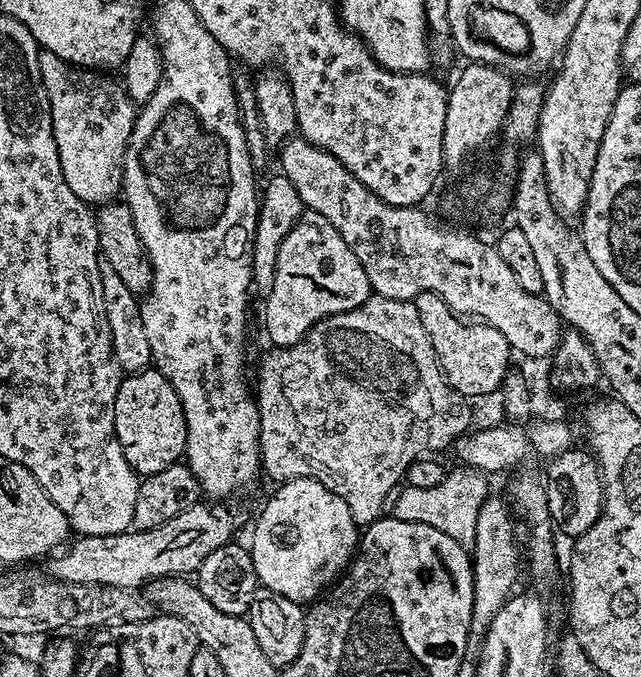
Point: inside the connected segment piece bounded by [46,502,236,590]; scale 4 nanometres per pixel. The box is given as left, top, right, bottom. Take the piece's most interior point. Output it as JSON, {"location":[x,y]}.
{"location":[129,560]}

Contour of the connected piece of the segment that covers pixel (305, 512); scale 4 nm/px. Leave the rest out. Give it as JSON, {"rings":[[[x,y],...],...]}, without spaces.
{"rings":[[[294,478],[277,488],[265,502],[252,532],[252,565],[257,581],[267,591],[304,606],[315,601],[347,569],[358,548],[358,518],[338,494],[317,480]]]}

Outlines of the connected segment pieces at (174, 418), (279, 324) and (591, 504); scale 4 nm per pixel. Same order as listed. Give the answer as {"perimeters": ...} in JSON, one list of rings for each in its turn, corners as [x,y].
{"perimeters":[[[[155,367],[143,372],[125,375],[118,386],[118,398],[114,398],[114,430],[126,454],[126,462],[141,477],[166,470],[184,456],[186,446],[186,418],[182,402],[170,386],[170,382]]],[[[305,210],[298,218],[294,230],[290,230],[290,234],[282,238],[282,246],[278,246],[274,290],[270,290],[270,294],[263,301],[264,332],[273,340],[271,343],[275,347],[289,348],[299,342],[318,321],[361,308],[371,295],[373,290],[366,278],[366,270],[362,270],[358,258],[354,258],[354,250],[346,246],[342,234],[338,234],[338,230],[334,230],[333,224],[322,218],[322,214]]],[[[573,446],[547,461],[548,478],[546,477],[545,494],[549,502],[549,514],[559,535],[569,538],[586,534],[586,530],[590,530],[590,526],[598,522],[598,514],[604,505],[604,480],[600,476],[596,458],[591,451],[581,448]]]]}

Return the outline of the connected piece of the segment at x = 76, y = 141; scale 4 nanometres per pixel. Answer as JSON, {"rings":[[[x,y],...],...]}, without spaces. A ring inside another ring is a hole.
{"rings":[[[54,50],[41,51],[38,70],[42,74],[42,86],[50,102],[50,114],[54,126],[54,142],[58,146],[58,158],[62,162],[62,174],[66,186],[89,206],[99,206],[121,195],[124,186],[124,155],[132,137],[132,127],[136,125],[137,105],[132,103],[123,83],[115,75],[100,70],[87,72],[87,67],[58,58]]]}

